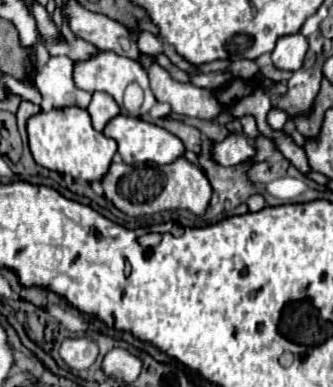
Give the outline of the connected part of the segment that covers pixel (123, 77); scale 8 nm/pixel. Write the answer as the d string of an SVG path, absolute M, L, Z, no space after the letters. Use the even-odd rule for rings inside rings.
M96 51L90 59L74 61L74 83L78 85L78 89L90 91L90 93L96 93L96 91L108 93L120 105L122 111L124 111L124 107L122 107L122 95L124 95L126 85L132 83L132 81L136 81L136 83L140 83L140 87L144 87L144 105L140 107L140 115L146 115L158 101L156 101L154 93L150 91L146 69L138 61L134 61L130 57L122 57L118 53L110 53L110 51Z

